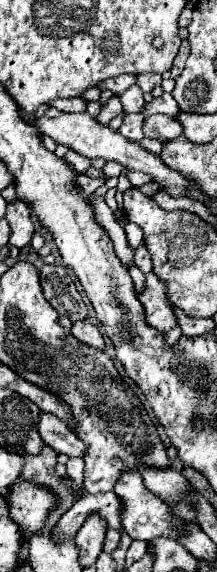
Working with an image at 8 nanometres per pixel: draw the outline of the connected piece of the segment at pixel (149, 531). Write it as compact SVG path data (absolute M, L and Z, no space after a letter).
M124 472L124 476L120 476L120 480L114 486L114 492L122 498L124 502L124 512L122 512L122 526L126 528L126 532L136 538L136 540L152 540L158 536L166 536L166 538L178 538L180 536L180 526L182 522L172 518L168 504L162 504L160 498L156 498L152 492L146 490L146 486L142 484L142 476L138 472Z

